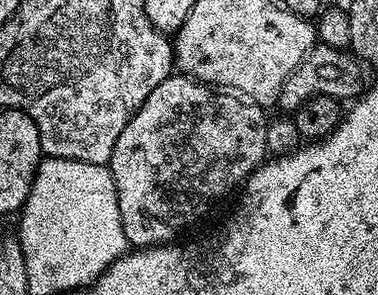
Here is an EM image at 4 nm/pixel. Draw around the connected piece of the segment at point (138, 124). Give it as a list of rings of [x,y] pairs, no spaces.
[[[173,74],[154,86],[150,98],[126,122],[126,130],[118,134],[114,154],[107,163],[118,194],[122,230],[126,230],[133,249],[173,243],[179,232],[198,223],[223,196],[230,195],[236,187],[237,191],[252,171],[265,163],[269,155],[266,130],[270,116],[264,112],[265,105],[231,90],[217,90],[192,76]]]

